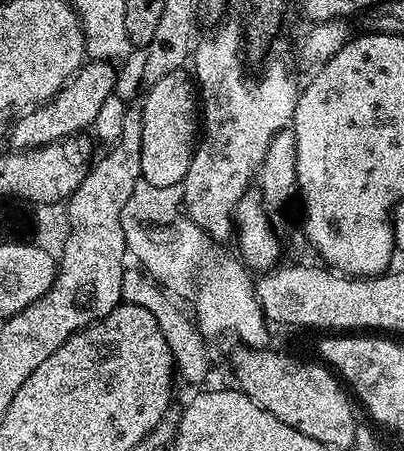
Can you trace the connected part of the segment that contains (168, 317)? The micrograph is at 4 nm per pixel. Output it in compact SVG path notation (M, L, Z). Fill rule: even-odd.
M129 268L122 279L122 298L129 305L146 307L154 319L158 319L158 327L162 327L162 335L166 335L166 343L170 343L172 357L176 361L176 373L188 385L200 385L208 377L208 345L209 342L196 328L196 322L188 317L171 301L169 294L157 285L147 273L139 268Z

